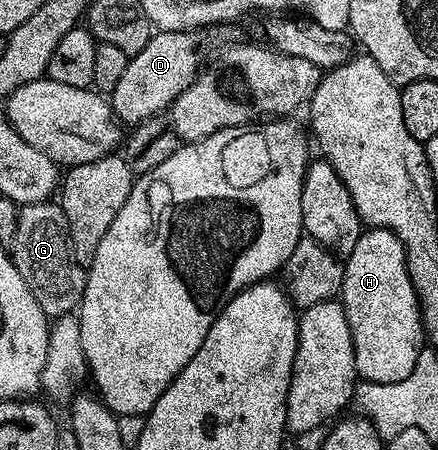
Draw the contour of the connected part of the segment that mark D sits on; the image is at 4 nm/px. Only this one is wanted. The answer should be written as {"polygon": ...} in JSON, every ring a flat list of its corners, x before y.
{"polygon":[[156,32,149,43,145,43,145,47,137,51,137,55,127,59,127,66,117,87,113,87,109,94,111,112,124,126,134,127,140,121,166,114,177,95,181,95,185,87,194,83,201,72,199,49,195,46,194,39,190,32]]}

